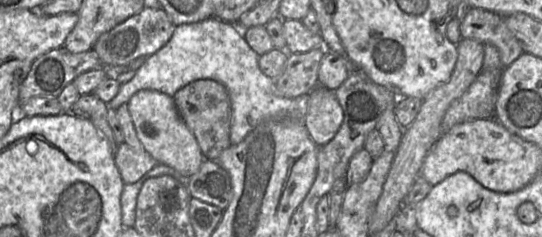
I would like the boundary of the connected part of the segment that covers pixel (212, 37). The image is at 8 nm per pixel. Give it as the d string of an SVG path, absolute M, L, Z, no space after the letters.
M215 17L174 27L169 41L156 53L147 57L134 77L120 86L117 95L107 105L117 110L136 92L151 89L171 97L198 79L212 79L222 83L230 96L232 116L231 144L240 143L248 133L265 119L296 118L303 120L303 98L287 98L276 94L275 80L265 75L258 65L259 55L243 37L238 22L225 22Z

